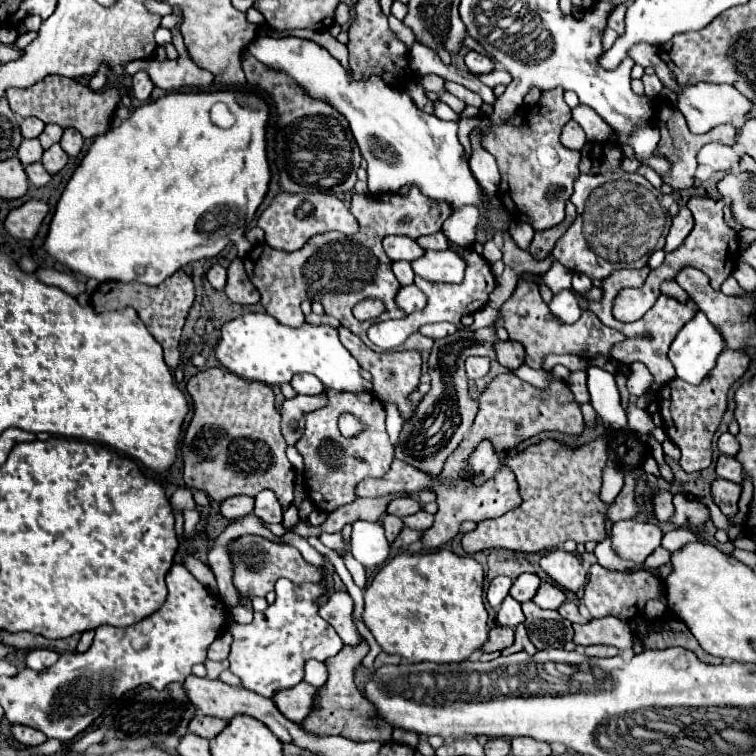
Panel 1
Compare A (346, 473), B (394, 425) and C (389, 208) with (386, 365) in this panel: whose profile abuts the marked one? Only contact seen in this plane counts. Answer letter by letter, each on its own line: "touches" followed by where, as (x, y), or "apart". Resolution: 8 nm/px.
A: touches (377, 397)
B: touches (397, 407)
C: touches (360, 338)

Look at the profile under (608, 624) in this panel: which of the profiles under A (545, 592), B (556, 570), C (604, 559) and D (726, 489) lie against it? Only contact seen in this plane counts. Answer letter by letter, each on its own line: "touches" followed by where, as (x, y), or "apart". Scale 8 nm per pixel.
A: apart
B: apart
C: apart
D: apart

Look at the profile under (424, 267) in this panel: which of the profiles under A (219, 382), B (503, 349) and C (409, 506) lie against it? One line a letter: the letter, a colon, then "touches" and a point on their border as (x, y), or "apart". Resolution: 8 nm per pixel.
A: apart
B: apart
C: apart

